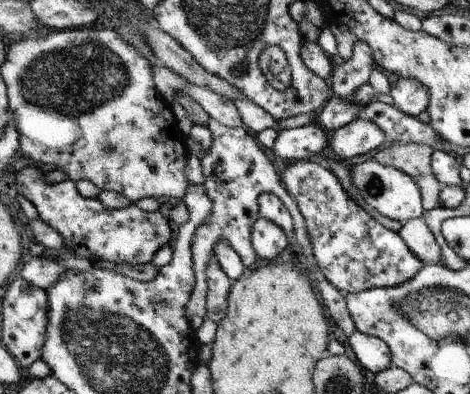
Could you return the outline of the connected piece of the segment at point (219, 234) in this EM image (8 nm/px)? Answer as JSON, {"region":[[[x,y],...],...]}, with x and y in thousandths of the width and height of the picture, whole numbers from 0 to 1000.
{"region":[[[451,299],[443,305],[438,317],[449,335],[451,365],[438,398],[430,401],[428,409],[430,437],[434,437],[434,477],[443,487],[443,503],[451,503],[451,548],[443,553],[443,563],[434,563],[434,574],[417,584],[415,612],[409,614],[409,683],[417,690],[417,741],[409,736],[404,756],[391,777],[396,807],[417,835],[426,832],[434,812],[440,810],[443,718],[438,680],[443,680],[443,660],[451,650],[460,650],[460,640],[455,640],[460,614],[481,609],[489,619],[489,629],[506,645],[526,688],[545,665],[547,645],[536,629],[534,584],[551,551],[549,500],[557,487],[579,487],[609,518],[628,574],[628,635],[636,657],[655,670],[664,668],[666,645],[647,548],[630,523],[630,510],[613,492],[609,480],[600,477],[598,452],[562,388],[562,373],[551,365],[551,358],[545,358],[540,345],[532,345],[517,322],[477,320],[477,315],[468,315]]]}

